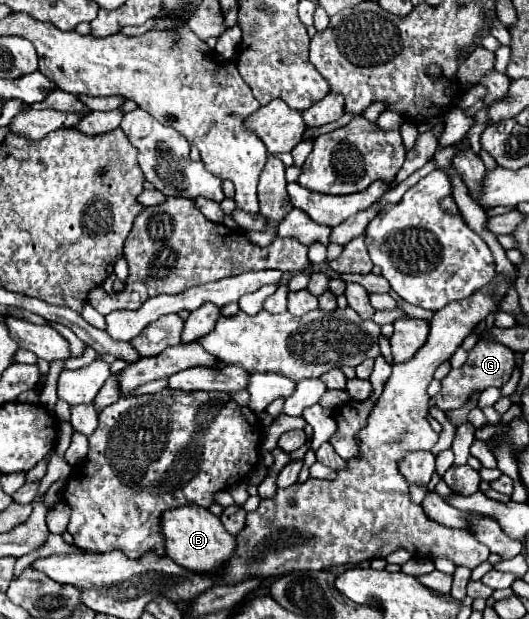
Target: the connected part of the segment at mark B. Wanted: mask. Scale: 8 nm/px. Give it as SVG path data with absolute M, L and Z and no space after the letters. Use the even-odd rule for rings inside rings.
M185 504L165 510L161 514L159 528L165 538L167 556L187 570L213 572L233 554L235 548L235 538L223 528L221 520L215 514L211 514L207 508L201 508L197 504Z

